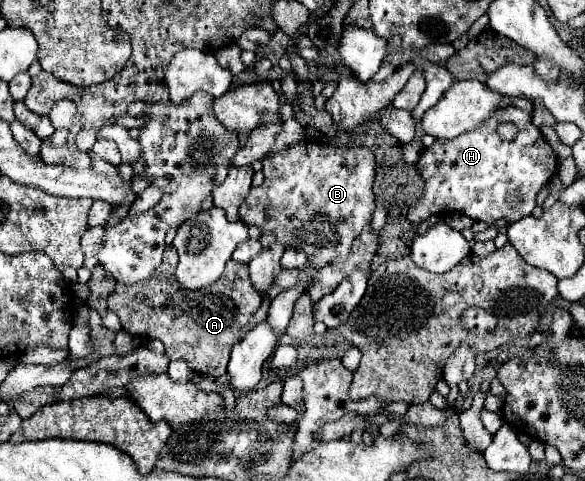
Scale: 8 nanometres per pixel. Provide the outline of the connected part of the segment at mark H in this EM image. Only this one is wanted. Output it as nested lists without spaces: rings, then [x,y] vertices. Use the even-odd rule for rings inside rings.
[[[506,106],[496,110],[482,128],[474,128],[474,132],[464,132],[454,140],[440,142],[436,140],[430,148],[420,154],[416,162],[418,174],[424,178],[424,194],[422,198],[410,206],[408,220],[418,224],[430,216],[442,214],[466,214],[472,220],[486,222],[490,226],[500,220],[518,222],[524,216],[530,216],[536,208],[536,194],[552,180],[558,170],[558,158],[542,132],[534,128],[532,114],[514,106]],[[502,122],[510,122],[518,128],[514,140],[506,142],[496,132]],[[508,190],[516,190],[522,200],[516,206],[508,206],[506,194]]]

